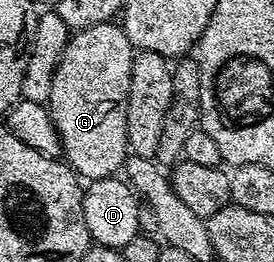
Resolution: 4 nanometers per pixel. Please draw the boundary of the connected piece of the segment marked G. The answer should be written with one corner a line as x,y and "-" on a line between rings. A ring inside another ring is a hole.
113,22
75,30
66,40
66,47
52,77
48,106
62,142
62,155
74,174
86,181
109,179
123,170
128,158
126,145
126,106
130,96
132,61
136,48
130,44
121,26

